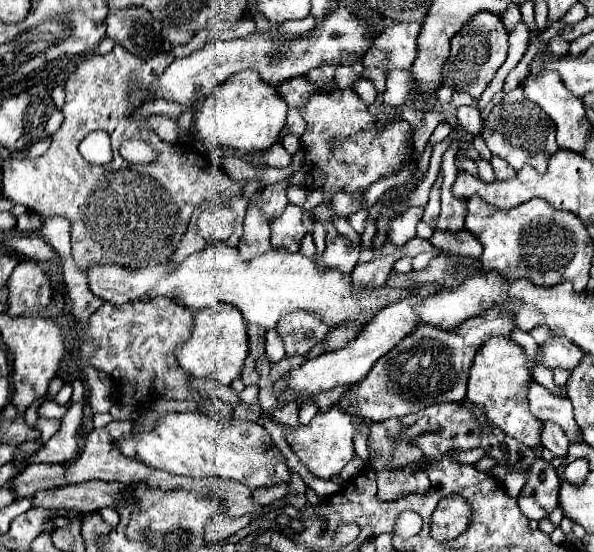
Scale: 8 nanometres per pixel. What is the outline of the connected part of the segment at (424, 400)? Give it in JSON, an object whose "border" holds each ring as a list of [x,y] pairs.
{"border":[[[501,306],[489,310],[483,316],[469,318],[457,330],[441,330],[437,326],[421,324],[417,332],[401,340],[397,348],[385,354],[385,358],[373,366],[365,380],[353,384],[337,404],[347,414],[357,414],[369,418],[371,422],[381,422],[393,416],[419,412],[433,402],[461,402],[465,398],[467,374],[477,348],[491,336],[509,336],[513,330],[517,330],[513,316]]]}

